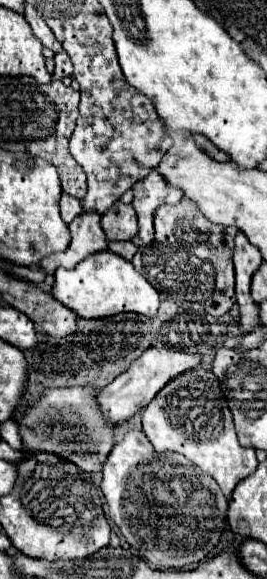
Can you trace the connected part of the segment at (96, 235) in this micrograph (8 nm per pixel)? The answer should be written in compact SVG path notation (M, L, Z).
M82 211L70 223L70 231L72 231L72 243L70 243L68 251L48 255L46 259L42 259L40 267L46 269L48 275L54 275L54 271L58 267L74 269L88 255L106 251L106 247L108 247L108 241L104 243L106 235L104 235L104 231L100 227L100 215L96 211Z

